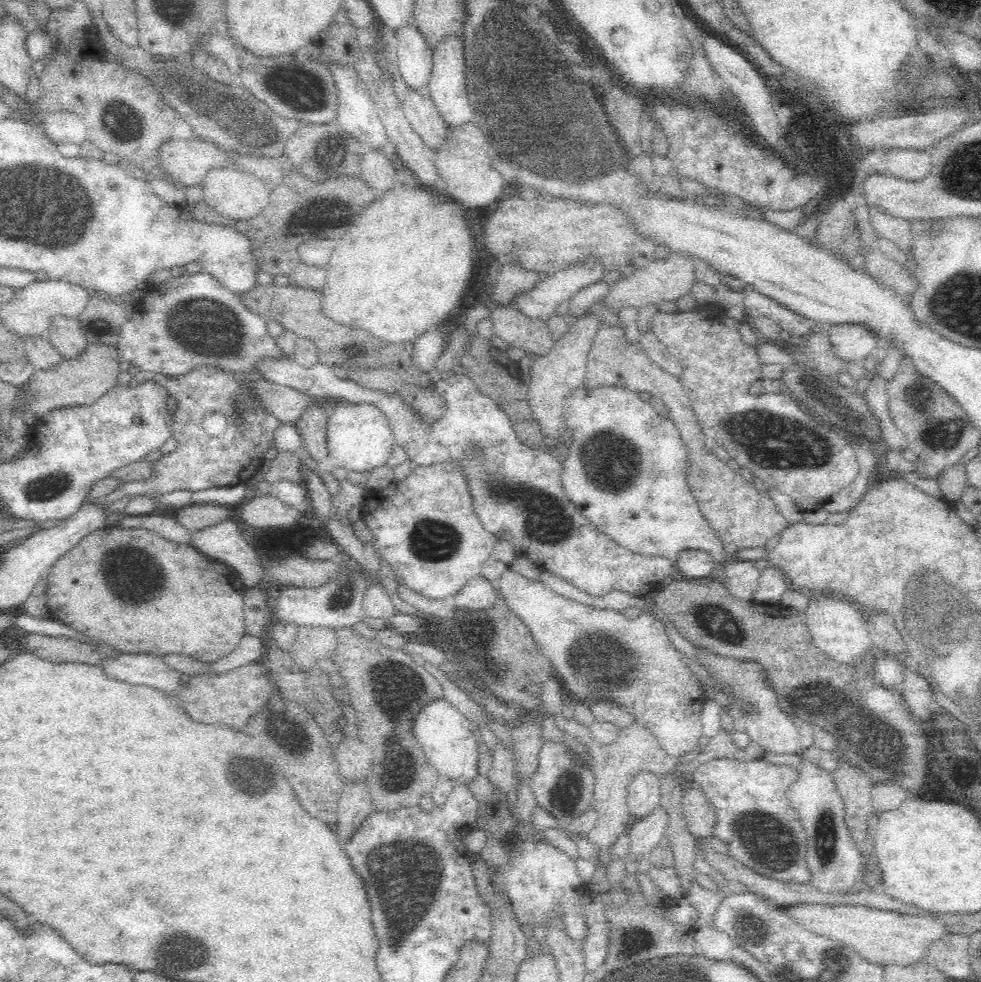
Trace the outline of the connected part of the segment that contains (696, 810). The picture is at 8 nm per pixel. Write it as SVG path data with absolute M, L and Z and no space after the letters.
M684 790L682 808L686 816L688 831L696 842L708 841L712 838L716 826L716 810L708 802L701 790Z

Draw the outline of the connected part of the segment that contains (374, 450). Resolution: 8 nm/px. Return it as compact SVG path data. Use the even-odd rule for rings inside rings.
M342 401L337 405L329 406L330 416L327 414L326 440L327 465L332 466L332 462L336 462L336 466L354 470L354 472L372 470L376 466L382 466L394 444L390 424L384 418L384 414L370 404L353 404L349 401Z

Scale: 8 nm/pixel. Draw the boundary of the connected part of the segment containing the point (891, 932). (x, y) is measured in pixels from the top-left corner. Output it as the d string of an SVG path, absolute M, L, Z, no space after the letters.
M802 904L790 906L784 914L794 920L806 932L812 932L812 924L816 926L816 936L824 936L834 942L848 944L870 964L914 964L924 957L924 948L928 948L936 938L946 934L942 924L928 918L910 918L898 916L894 912L878 912L870 908L854 908L854 906L820 906L820 904Z

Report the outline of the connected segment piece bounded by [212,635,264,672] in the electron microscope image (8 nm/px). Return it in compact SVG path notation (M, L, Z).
M245 635L232 652L228 652L213 663L212 670L224 672L224 670L232 670L245 665L259 664L264 652L263 640L264 638Z

